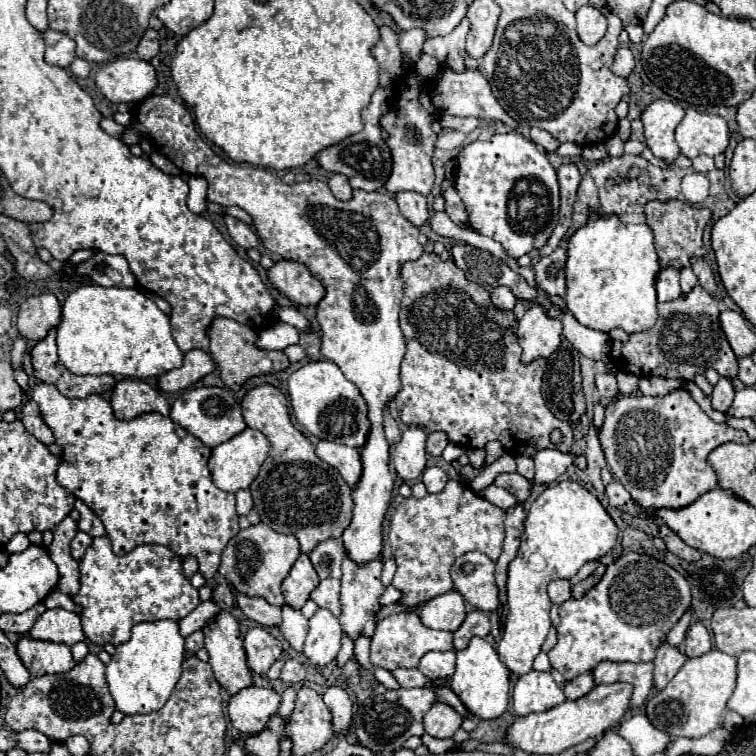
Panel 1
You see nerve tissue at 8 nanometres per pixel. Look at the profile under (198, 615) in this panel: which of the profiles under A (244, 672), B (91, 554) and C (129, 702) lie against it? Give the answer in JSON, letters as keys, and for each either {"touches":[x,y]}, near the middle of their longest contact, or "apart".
{"A":{"touches":[213,620]},"B":{"touches":[190,612]},"C":{"touches":[179,630]}}

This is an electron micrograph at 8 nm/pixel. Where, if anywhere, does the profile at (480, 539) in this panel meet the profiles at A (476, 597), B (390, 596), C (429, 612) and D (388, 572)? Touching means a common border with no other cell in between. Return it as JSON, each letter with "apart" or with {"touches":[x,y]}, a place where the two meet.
{"A":{"touches":[463,554]},"B":{"touches":[397,590]},"C":{"touches":[433,597]},"D":{"touches":[395,569]}}

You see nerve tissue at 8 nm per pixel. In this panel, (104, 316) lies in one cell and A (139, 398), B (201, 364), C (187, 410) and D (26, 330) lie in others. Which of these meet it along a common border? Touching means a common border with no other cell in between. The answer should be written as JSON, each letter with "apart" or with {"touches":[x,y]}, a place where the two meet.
{"A":{"touches":[133,378]},"B":{"touches":[172,368]},"C":"apart","D":{"touches":[60,316]}}

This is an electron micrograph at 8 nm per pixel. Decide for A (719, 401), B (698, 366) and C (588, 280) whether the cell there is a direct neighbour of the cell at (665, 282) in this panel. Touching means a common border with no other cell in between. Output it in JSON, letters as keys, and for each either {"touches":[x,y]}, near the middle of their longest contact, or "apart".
{"A":"apart","B":{"touches":[670,300]},"C":{"touches":[655,286]}}

